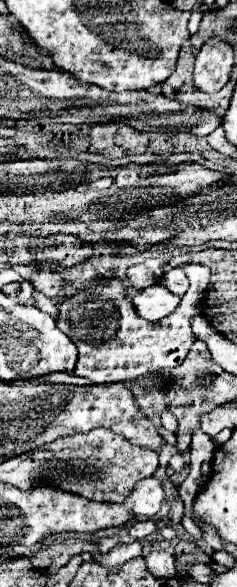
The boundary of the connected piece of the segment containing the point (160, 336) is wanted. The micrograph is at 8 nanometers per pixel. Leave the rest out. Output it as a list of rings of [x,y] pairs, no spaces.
[[[183,265],[181,268],[185,269],[190,282],[188,291],[183,295],[183,301],[175,313],[157,323],[145,321],[137,315],[129,293],[119,279],[101,281],[97,287],[81,291],[79,295],[59,305],[61,313],[57,327],[69,335],[69,339],[73,339],[79,349],[75,375],[87,377],[95,383],[127,383],[183,363],[189,347],[195,341],[191,319],[201,313],[199,301],[207,291],[211,273],[203,265]]]

